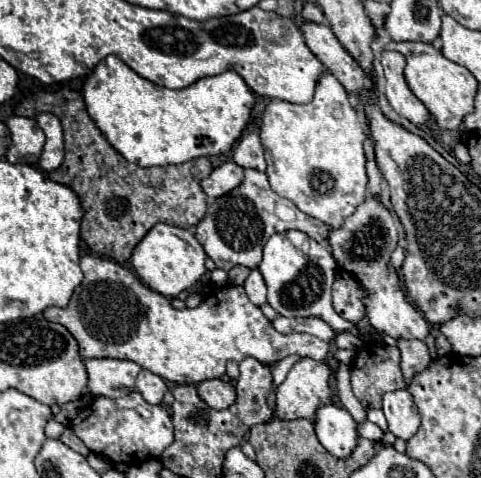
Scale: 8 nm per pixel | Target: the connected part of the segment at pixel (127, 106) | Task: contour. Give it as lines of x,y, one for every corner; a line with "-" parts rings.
107,56
87,76
83,86
83,98
87,104
89,116
95,120
97,128
105,134
109,144
129,162
143,168
181,164
199,156
219,156
229,152
231,146
241,138
255,104
253,92
235,70
201,78
195,84
181,90
171,90
165,86
157,86
147,78
141,78
117,56

